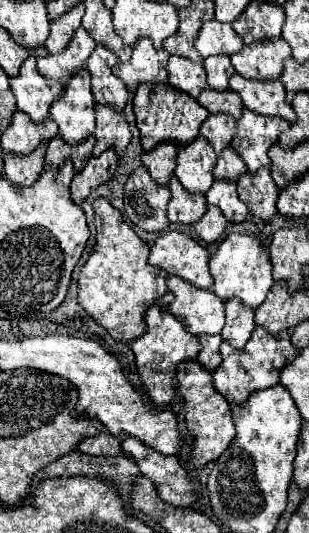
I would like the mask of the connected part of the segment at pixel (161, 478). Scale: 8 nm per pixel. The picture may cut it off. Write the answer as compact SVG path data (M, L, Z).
M134 437L122 441L122 451L136 461L142 475L156 483L158 497L176 507L190 507L200 493L200 483L190 481L184 467L174 455L162 455Z

